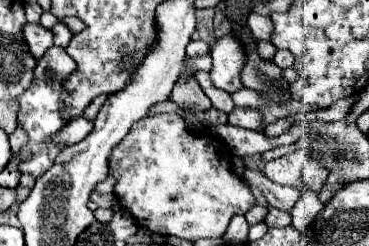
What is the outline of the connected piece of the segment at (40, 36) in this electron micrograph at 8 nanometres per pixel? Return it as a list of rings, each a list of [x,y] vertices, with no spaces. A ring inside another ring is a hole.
[[[27,24],[25,30],[23,30],[23,34],[25,34],[25,40],[29,44],[31,54],[37,60],[45,54],[45,50],[49,50],[53,46],[53,34],[51,34],[51,30],[47,30],[47,28],[39,26],[39,24]]]

